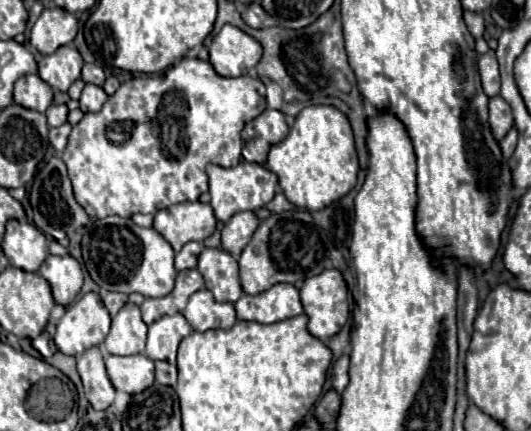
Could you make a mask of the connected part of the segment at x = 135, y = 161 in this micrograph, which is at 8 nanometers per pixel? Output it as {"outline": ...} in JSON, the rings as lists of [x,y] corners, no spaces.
{"outline":[[[181,58],[175,66],[171,66],[169,70],[165,70],[165,74],[161,76],[145,76],[145,78],[131,78],[127,82],[123,82],[119,86],[119,90],[107,98],[107,102],[103,104],[103,108],[99,112],[87,112],[83,116],[83,120],[73,126],[71,134],[69,134],[69,142],[67,148],[61,154],[61,160],[65,162],[67,170],[69,170],[69,178],[75,190],[75,200],[77,204],[87,212],[89,218],[107,218],[111,214],[123,216],[123,218],[131,218],[137,212],[149,212],[155,214],[157,210],[181,204],[181,202],[195,202],[199,200],[199,194],[207,192],[207,174],[205,168],[207,164],[219,164],[223,168],[231,168],[237,166],[241,162],[241,130],[247,122],[251,122],[253,118],[257,118],[257,114],[261,114],[267,108],[265,102],[265,86],[259,78],[251,78],[251,76],[239,76],[239,78],[225,78],[219,76],[213,66],[209,62],[203,62],[199,58]]]}

